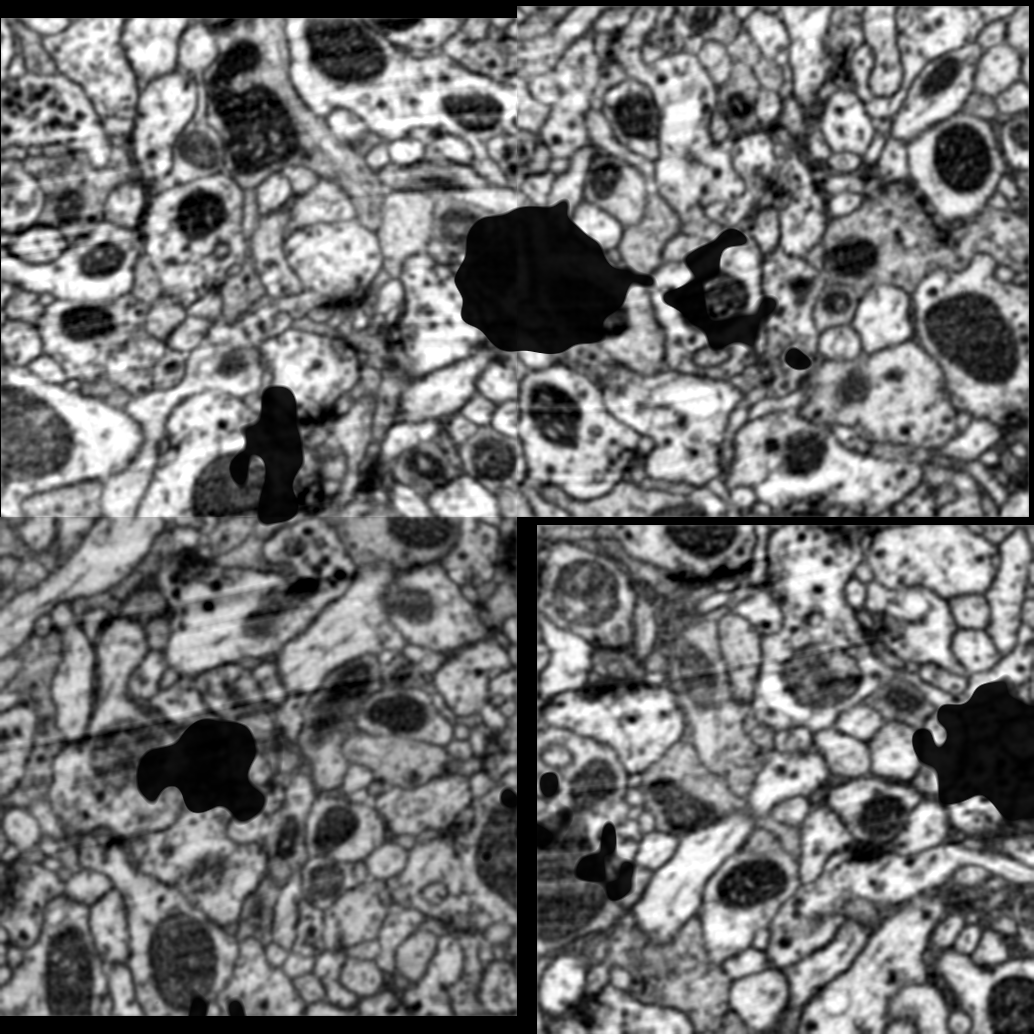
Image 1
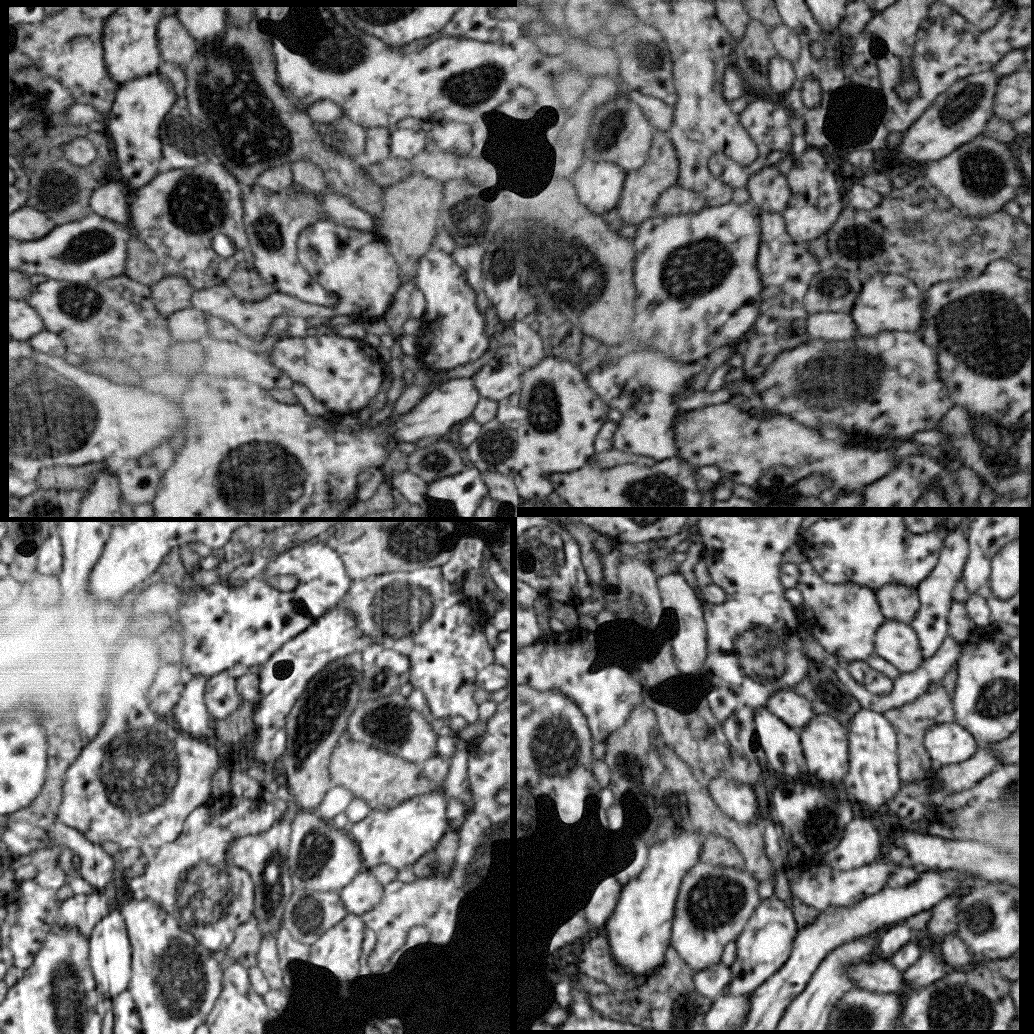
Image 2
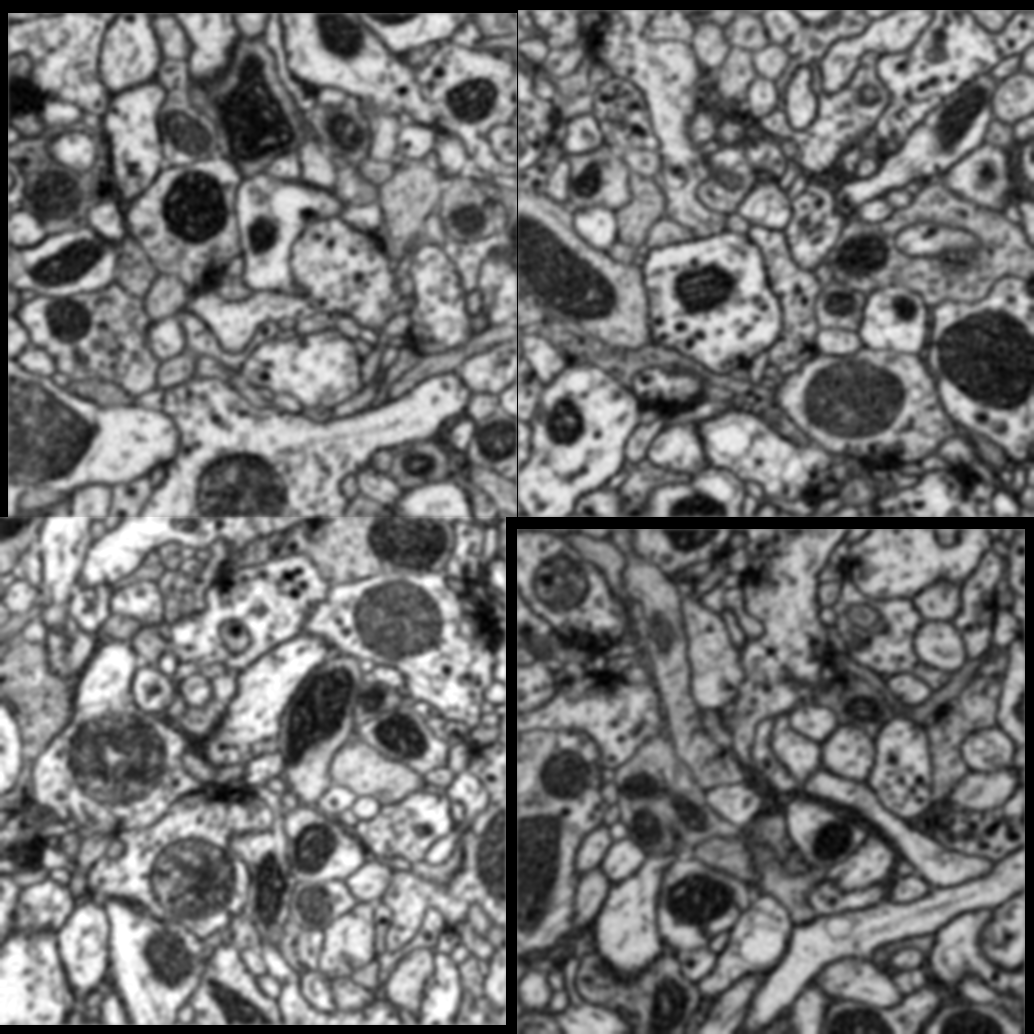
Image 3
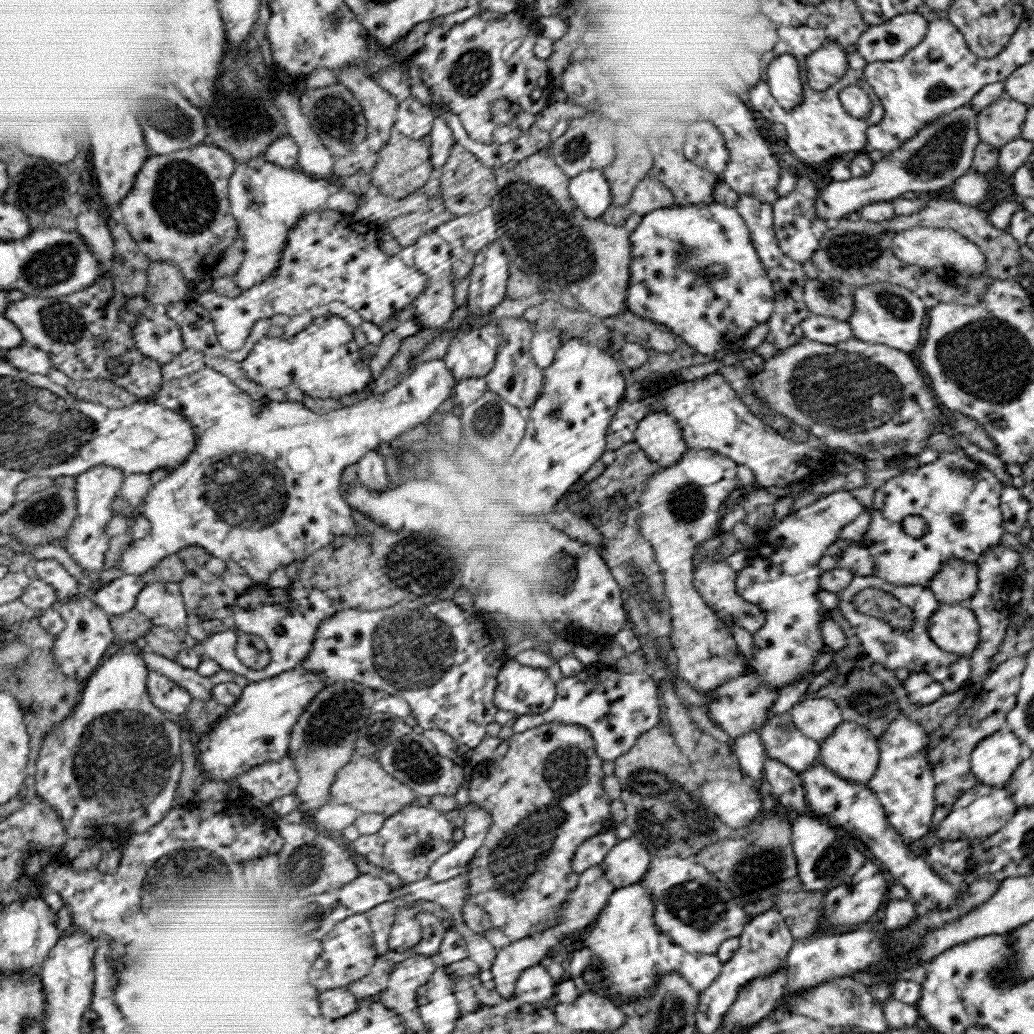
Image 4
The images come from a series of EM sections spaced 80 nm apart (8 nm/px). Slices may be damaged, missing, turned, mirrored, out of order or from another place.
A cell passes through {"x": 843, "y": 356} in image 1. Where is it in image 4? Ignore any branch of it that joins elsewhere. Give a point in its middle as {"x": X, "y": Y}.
{"x": 821, "y": 329}

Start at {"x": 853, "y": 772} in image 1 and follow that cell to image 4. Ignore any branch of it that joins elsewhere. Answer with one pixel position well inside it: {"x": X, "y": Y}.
{"x": 781, "y": 739}

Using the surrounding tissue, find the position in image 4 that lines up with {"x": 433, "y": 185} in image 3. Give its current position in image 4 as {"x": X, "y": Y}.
{"x": 429, "y": 165}

